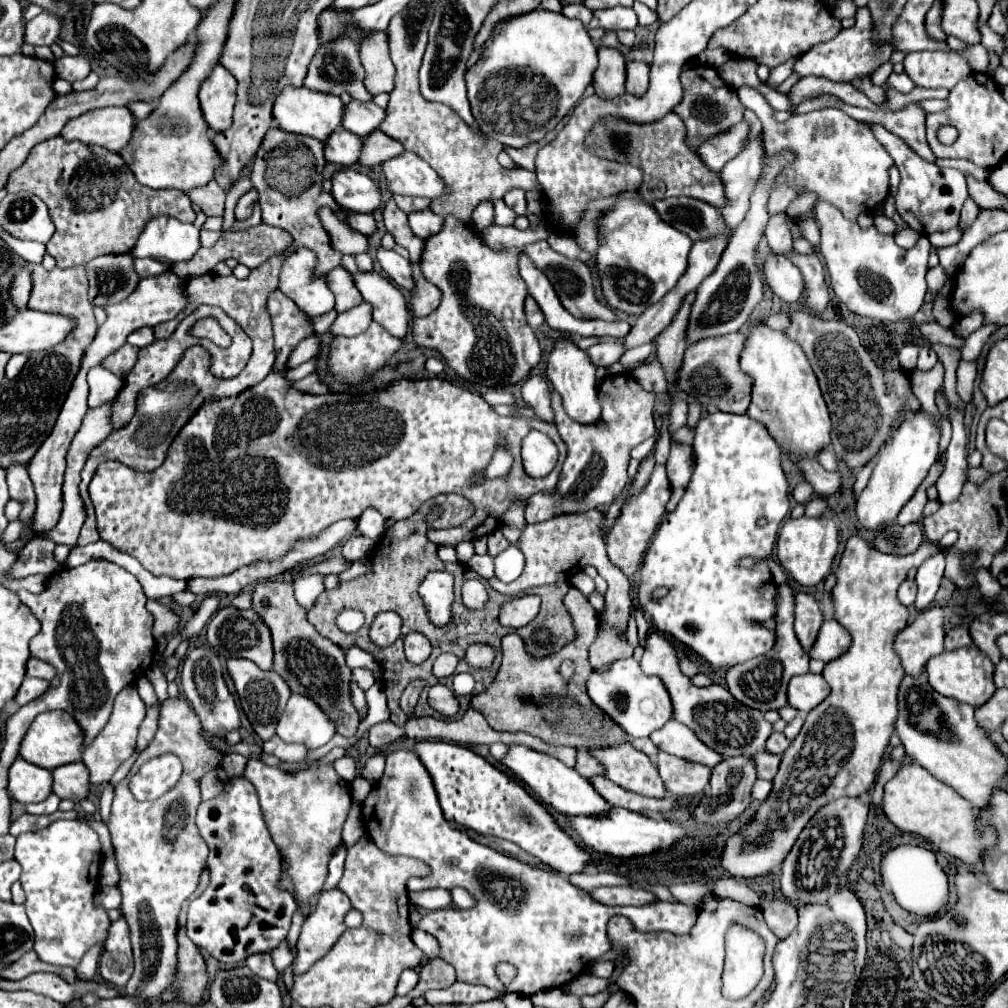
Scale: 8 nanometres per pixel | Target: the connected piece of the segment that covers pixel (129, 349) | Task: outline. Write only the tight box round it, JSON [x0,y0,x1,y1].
[102,343,140,379]

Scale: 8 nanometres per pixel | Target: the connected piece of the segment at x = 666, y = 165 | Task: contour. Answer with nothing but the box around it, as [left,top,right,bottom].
[586,113,728,209]

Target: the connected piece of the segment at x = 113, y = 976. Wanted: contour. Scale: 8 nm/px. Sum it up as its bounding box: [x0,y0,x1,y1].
[98,917,134,985]

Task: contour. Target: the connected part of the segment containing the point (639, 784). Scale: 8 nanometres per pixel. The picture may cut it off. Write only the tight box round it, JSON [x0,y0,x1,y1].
[590,743,666,797]

